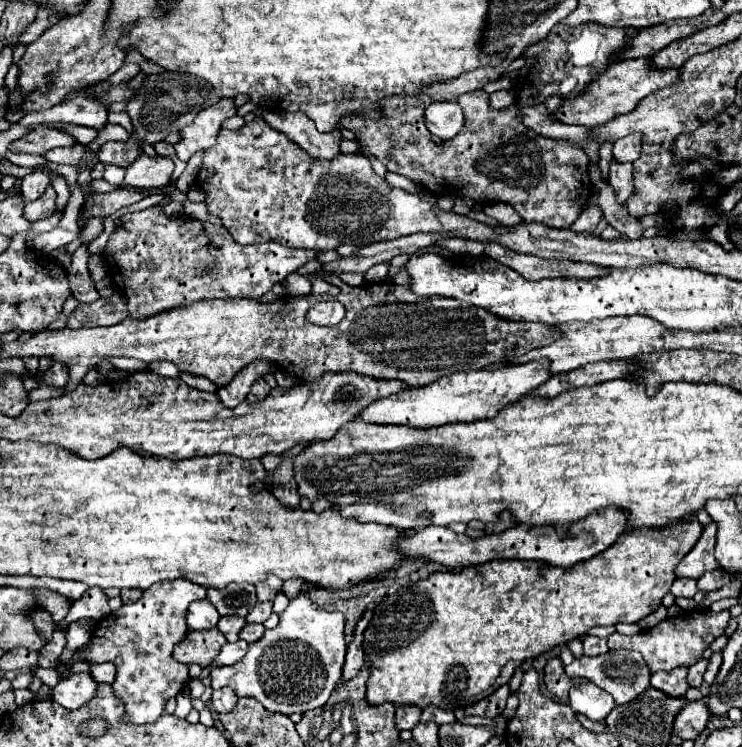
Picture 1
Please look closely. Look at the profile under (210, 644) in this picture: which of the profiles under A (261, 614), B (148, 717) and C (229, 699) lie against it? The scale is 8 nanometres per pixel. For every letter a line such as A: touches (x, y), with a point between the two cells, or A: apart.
A: apart
B: touches (173, 648)
C: apart

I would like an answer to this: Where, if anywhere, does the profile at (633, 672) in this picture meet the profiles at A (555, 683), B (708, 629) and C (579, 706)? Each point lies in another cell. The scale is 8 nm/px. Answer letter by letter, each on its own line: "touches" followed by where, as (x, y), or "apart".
A: touches (572, 676)
B: touches (637, 651)
C: touches (602, 690)

